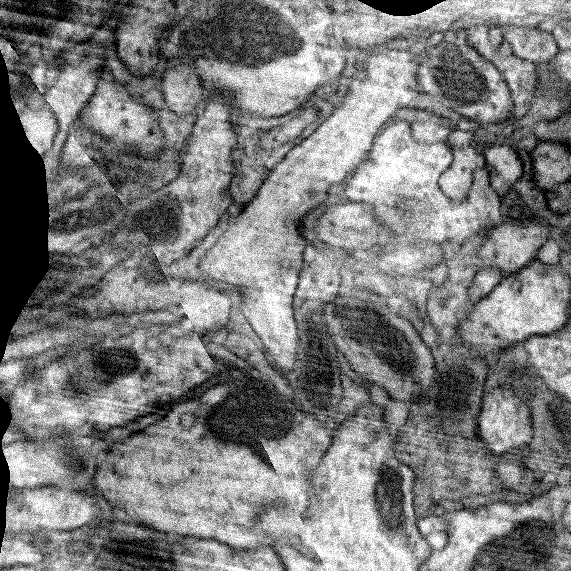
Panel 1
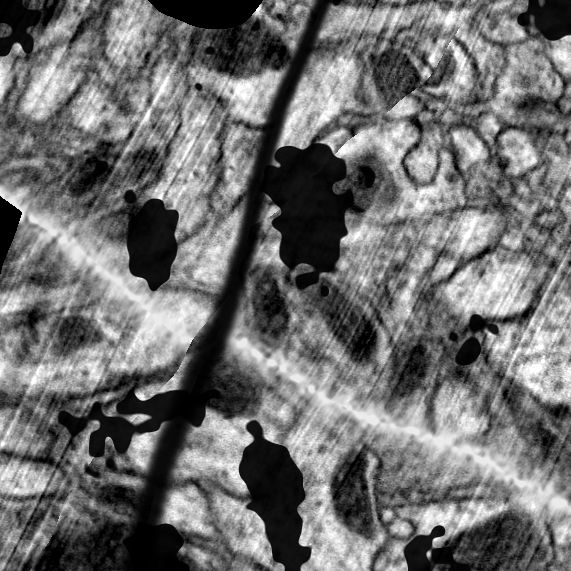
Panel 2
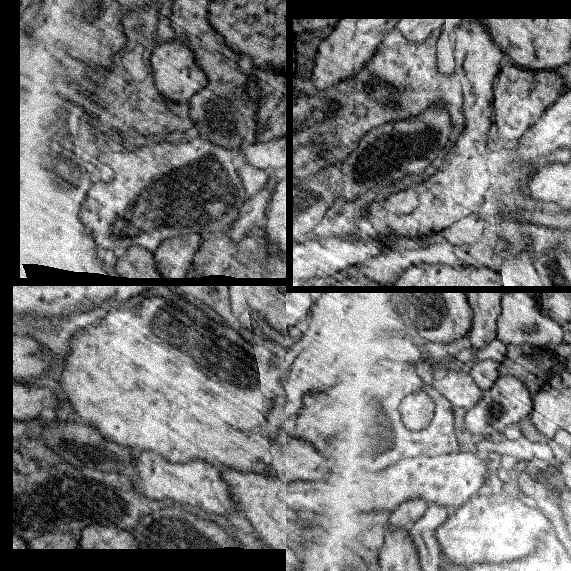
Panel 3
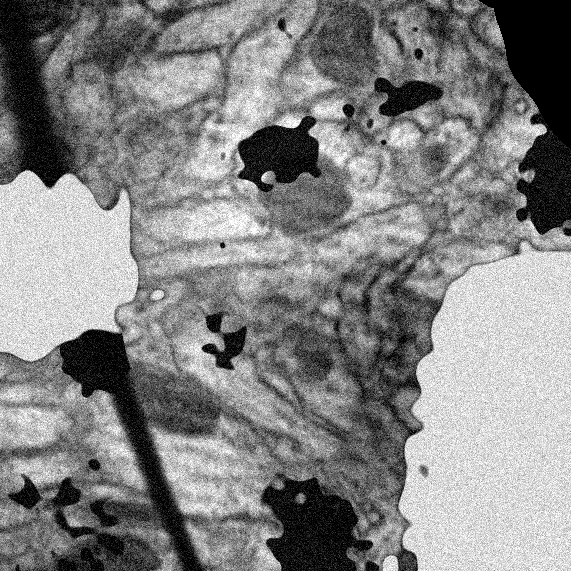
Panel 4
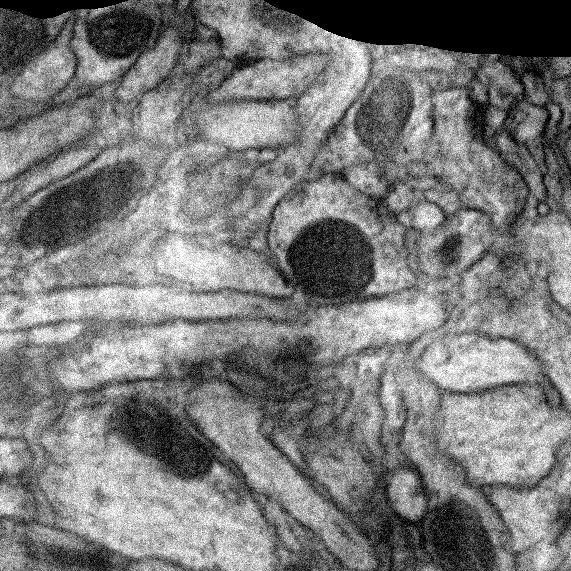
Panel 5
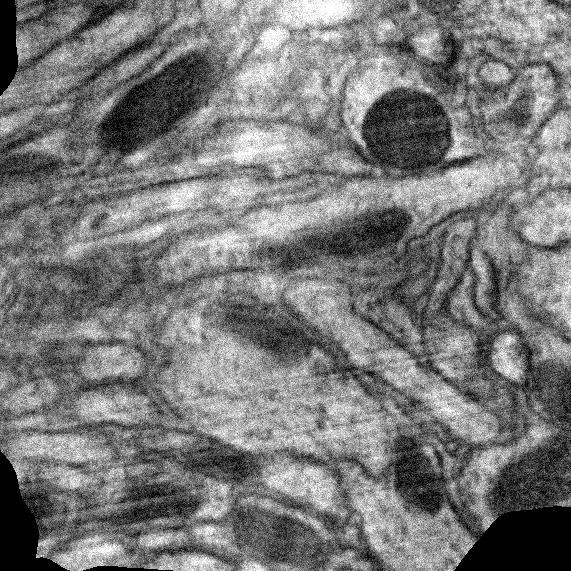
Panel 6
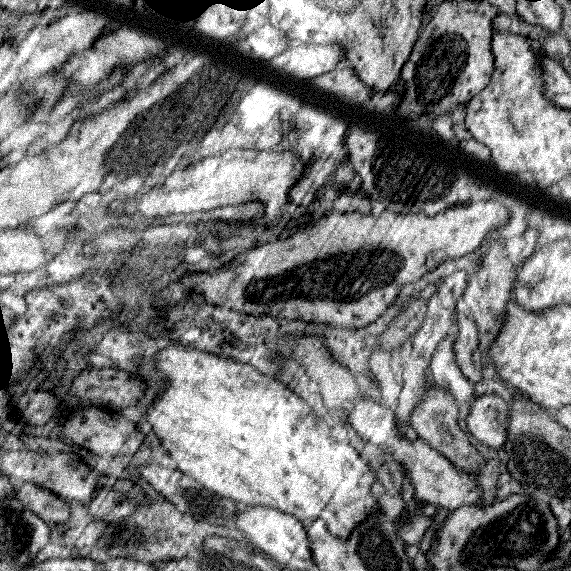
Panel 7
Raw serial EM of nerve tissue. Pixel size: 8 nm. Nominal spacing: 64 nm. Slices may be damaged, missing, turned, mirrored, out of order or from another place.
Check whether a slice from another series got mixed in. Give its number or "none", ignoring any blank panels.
none

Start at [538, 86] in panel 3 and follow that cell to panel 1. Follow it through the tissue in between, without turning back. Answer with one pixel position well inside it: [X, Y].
[250, 164]

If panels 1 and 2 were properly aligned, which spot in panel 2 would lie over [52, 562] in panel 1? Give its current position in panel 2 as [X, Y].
[2, 530]

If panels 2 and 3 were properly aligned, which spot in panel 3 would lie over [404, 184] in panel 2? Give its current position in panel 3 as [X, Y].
[398, 429]

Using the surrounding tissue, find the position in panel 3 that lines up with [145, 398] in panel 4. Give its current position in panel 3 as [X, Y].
[197, 339]

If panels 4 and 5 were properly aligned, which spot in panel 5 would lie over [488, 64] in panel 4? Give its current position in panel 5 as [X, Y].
[517, 163]

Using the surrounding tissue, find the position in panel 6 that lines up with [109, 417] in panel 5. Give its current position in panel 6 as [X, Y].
[203, 312]

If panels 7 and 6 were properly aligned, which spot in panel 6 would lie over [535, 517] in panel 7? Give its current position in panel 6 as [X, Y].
[567, 455]

